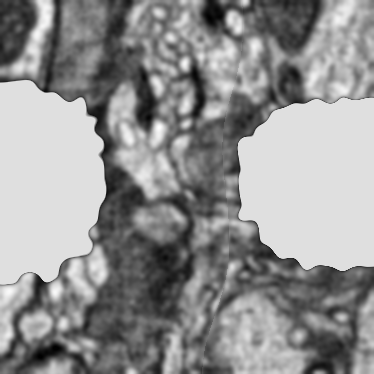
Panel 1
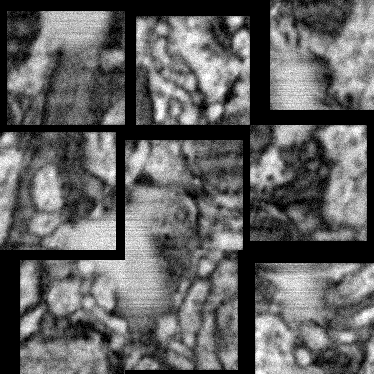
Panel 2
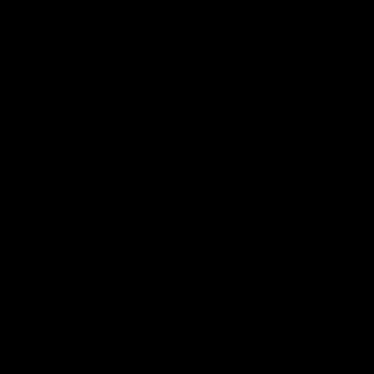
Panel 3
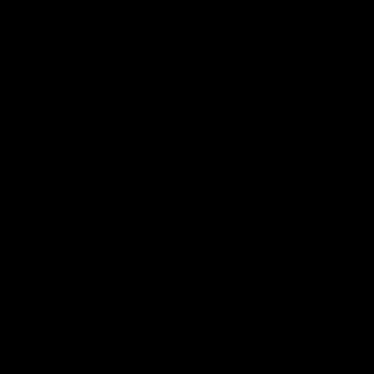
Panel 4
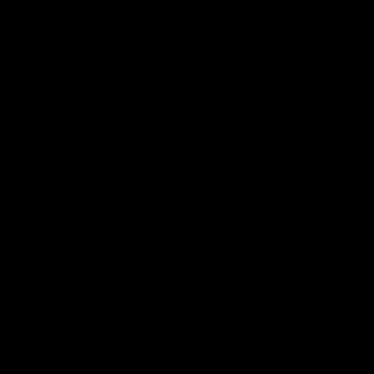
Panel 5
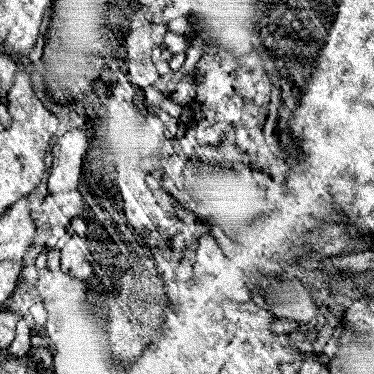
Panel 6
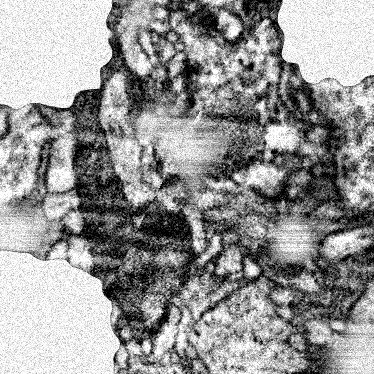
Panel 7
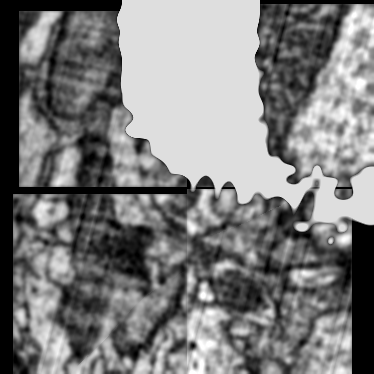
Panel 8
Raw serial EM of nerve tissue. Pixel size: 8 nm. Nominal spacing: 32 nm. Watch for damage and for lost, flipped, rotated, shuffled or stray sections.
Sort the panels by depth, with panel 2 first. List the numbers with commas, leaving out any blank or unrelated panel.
2, 1, 7, 8, 6

